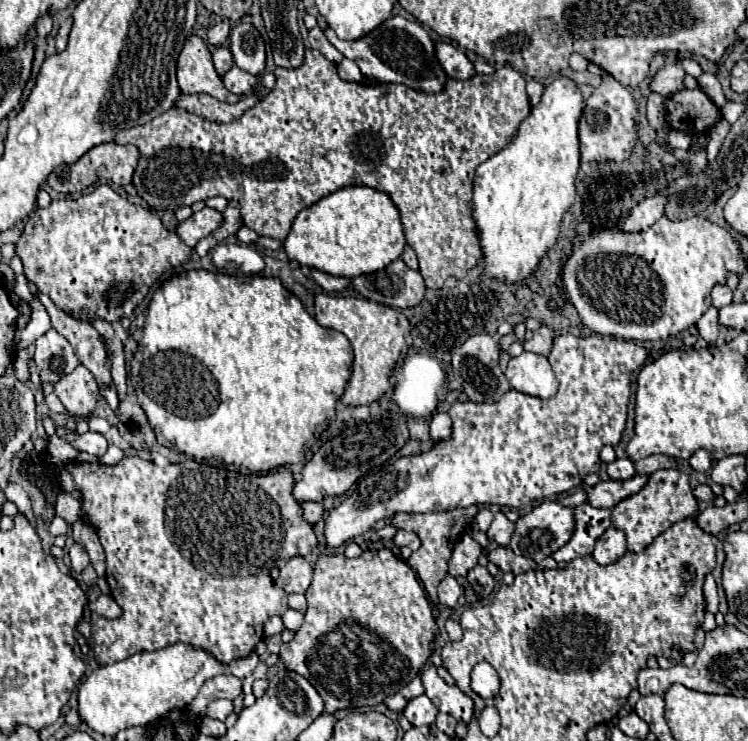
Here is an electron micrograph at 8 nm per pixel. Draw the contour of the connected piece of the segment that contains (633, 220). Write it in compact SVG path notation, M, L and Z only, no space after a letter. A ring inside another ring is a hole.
M660 194L652 198L644 198L620 222L620 230L622 232L642 232L650 228L662 216L662 208L664 208L664 198L660 198Z

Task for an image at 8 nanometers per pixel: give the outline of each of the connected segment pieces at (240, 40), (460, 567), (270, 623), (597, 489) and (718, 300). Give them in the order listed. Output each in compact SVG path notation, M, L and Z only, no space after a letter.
M240 22L230 32L230 50L234 54L234 62L238 68L250 74L264 72L264 40L260 32L246 22Z
M464 534L460 542L452 550L452 558L448 564L450 576L466 576L468 570L472 570L478 564L478 556L482 554L482 546L470 538L470 534Z
M272 616L270 620L266 620L266 624L264 624L264 636L268 638L268 636L274 636L274 634L280 634L284 630L284 626L282 626L282 618L280 616Z
M636 474L630 480L598 482L596 486L592 486L588 490L588 502L592 502L592 506L600 506L600 508L614 508L624 498L638 494L646 486L648 478L650 478L648 474Z
M714 286L712 304L714 304L714 308L722 308L722 306L732 304L732 290L728 286Z

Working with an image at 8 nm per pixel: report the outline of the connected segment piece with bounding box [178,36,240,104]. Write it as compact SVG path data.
M198 36L186 40L184 50L178 56L178 86L184 94L204 92L220 102L236 104L240 98L218 84L218 74L212 66L212 56L206 42Z

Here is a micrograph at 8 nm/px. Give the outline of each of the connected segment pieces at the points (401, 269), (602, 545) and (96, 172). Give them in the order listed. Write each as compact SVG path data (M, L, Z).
M394 260L384 270L352 278L352 286L372 302L402 310L418 306L426 290L420 272L410 270L402 260Z
M612 526L612 528L608 528L608 530L598 538L592 556L594 556L596 562L600 562L600 564L604 566L604 564L616 562L626 550L628 550L628 546L626 546L626 534L624 534L622 530L616 530L616 528Z
M106 142L106 144L98 144L92 150L88 150L80 160L76 160L74 164L62 164L58 166L50 176L48 176L48 186L52 186L56 192L62 194L70 194L70 192L80 192L92 184L96 184L98 180L110 180L118 186L126 186L132 180L134 168L138 162L138 150L132 144L126 146L118 146L114 142Z

